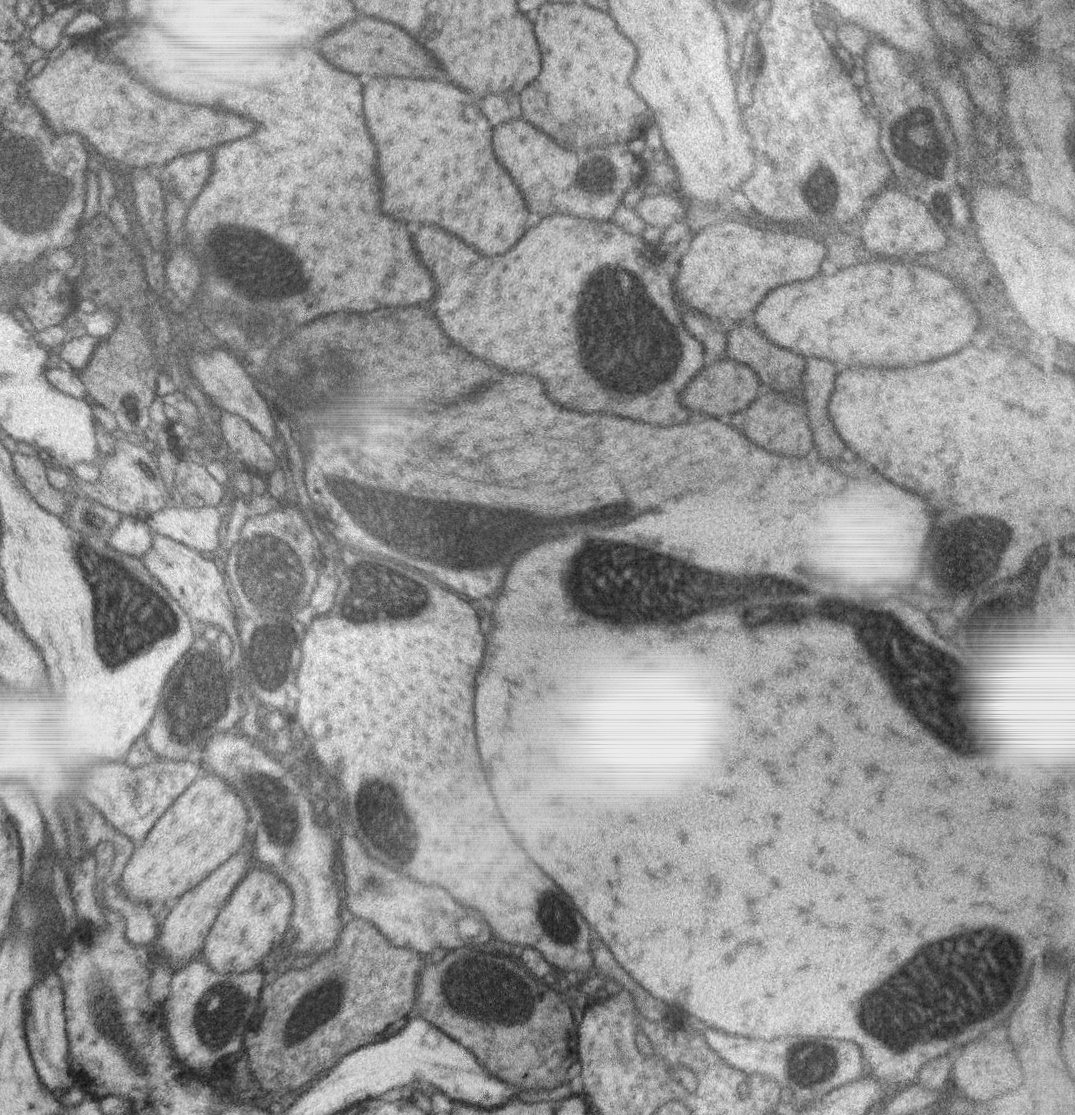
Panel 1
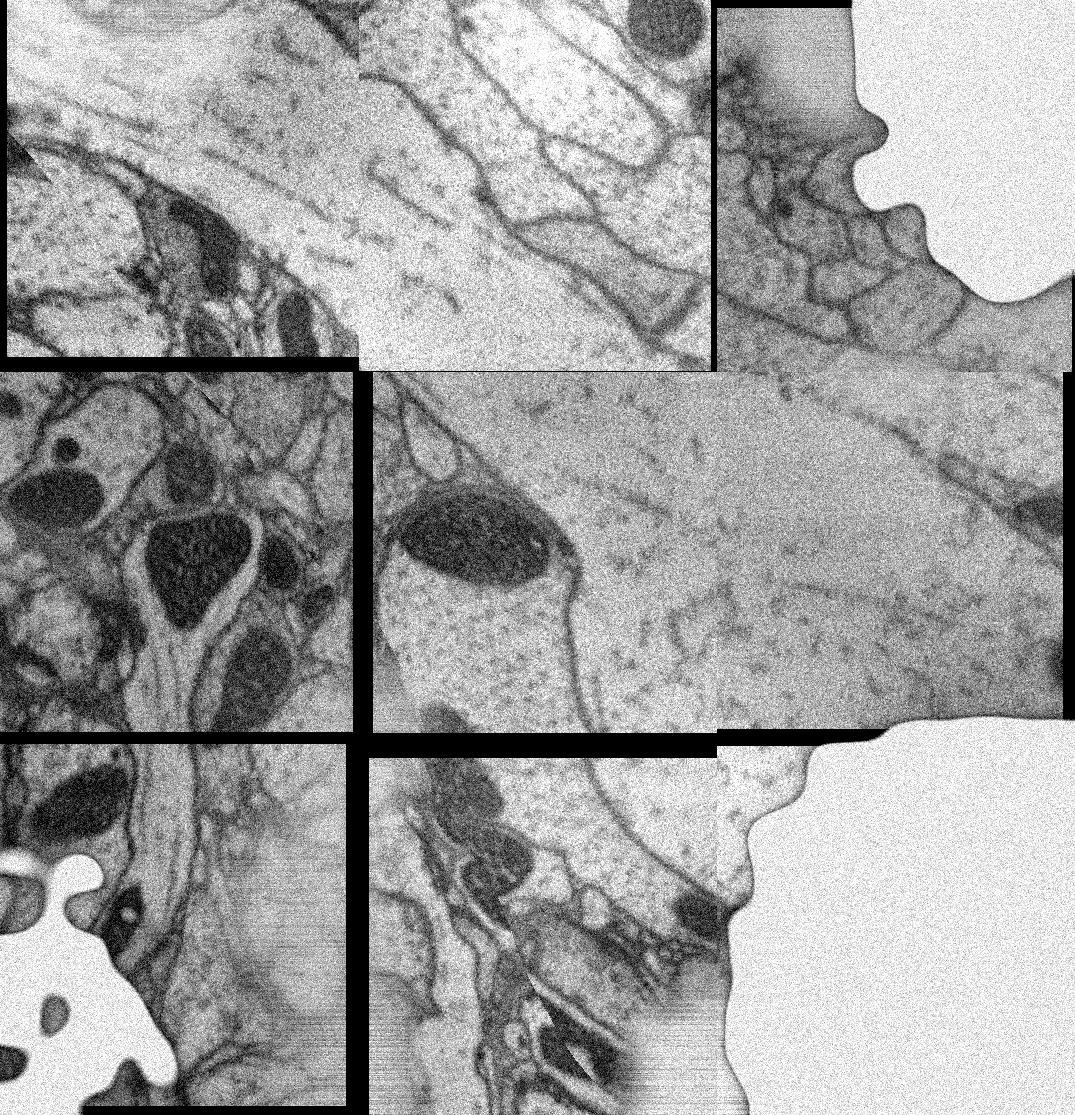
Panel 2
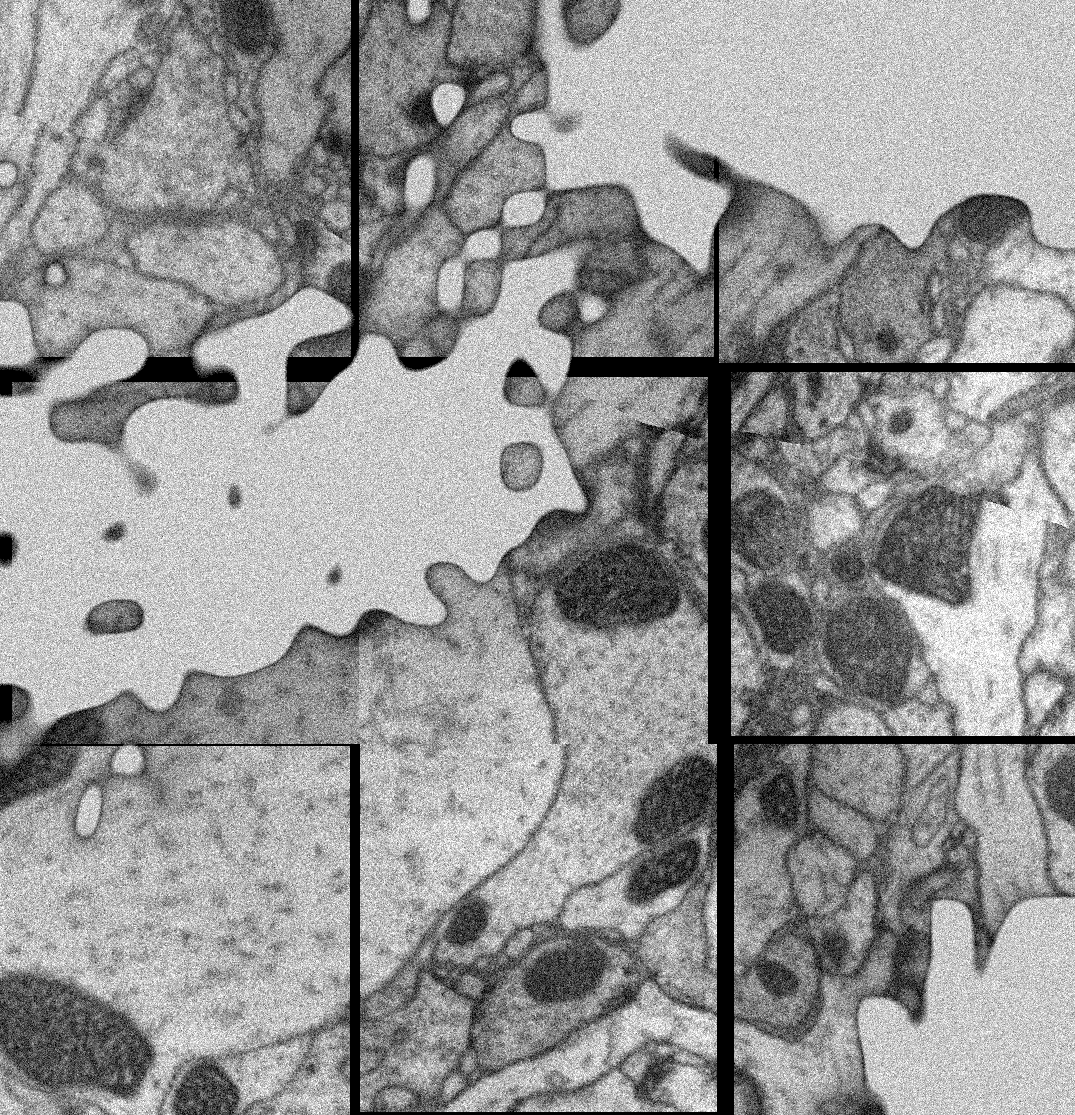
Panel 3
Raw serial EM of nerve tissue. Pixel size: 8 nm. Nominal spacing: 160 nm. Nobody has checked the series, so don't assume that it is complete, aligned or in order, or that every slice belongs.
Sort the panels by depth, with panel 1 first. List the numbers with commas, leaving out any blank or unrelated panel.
1, 3, 2

